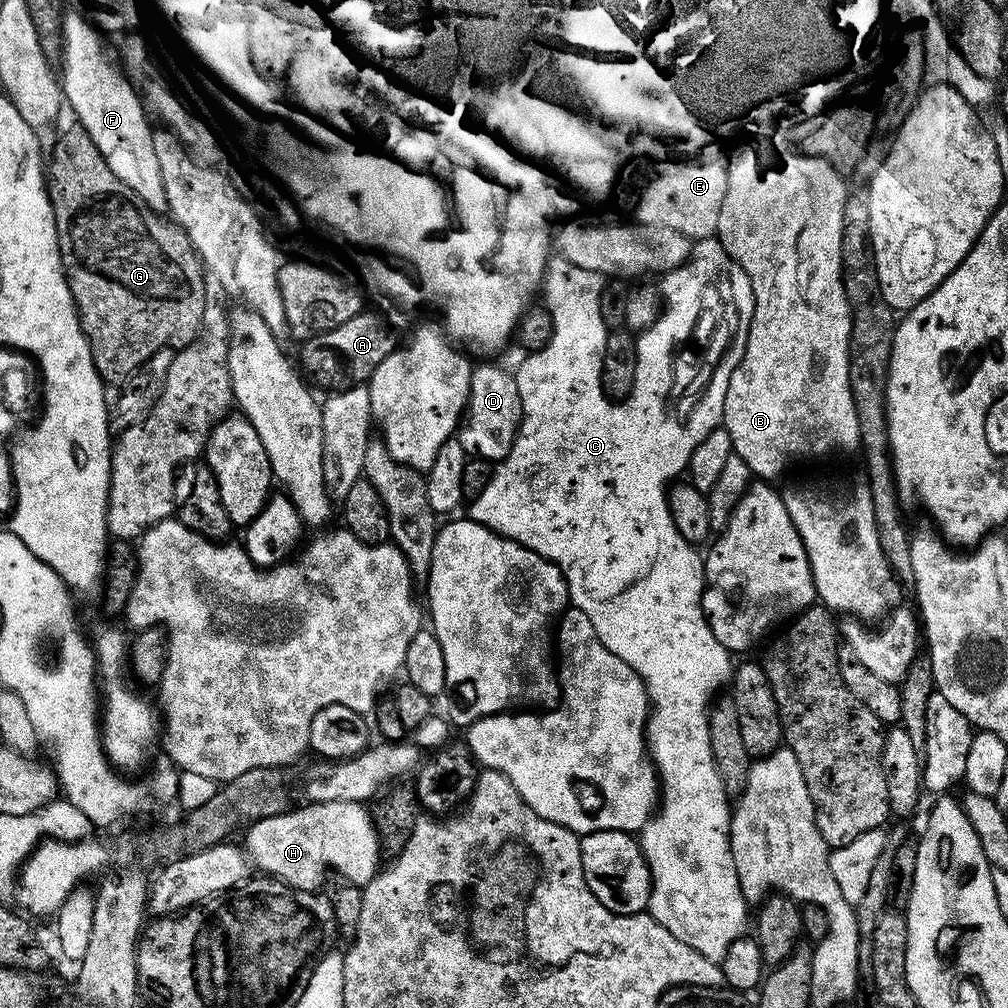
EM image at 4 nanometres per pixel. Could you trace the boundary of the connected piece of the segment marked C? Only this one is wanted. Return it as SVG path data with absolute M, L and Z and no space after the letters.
M701 237L693 243L687 261L667 271L661 277L663 278L662 282L660 281L662 311L655 323L639 335L638 347L636 349L635 385L632 387L627 399L623 402L613 402L608 393L604 391L604 352L608 349L608 338L610 335L610 329L604 325L604 319L600 313L600 296L604 292L605 277L594 270L584 269L582 266L574 265L565 258L557 259L553 259L549 263L542 285L542 297L544 296L542 304L546 311L552 315L552 338L543 350L537 351L540 352L537 356L530 357L521 366L520 372L517 371L515 373L518 394L520 395L522 410L524 411L520 422L520 431L515 444L512 445L512 453L510 453L507 460L503 461L493 471L492 478L488 481L486 490L482 490L479 498L471 501L467 505L467 515L474 522L486 525L491 532L497 532L499 536L506 536L509 540L513 540L530 550L534 550L534 554L546 558L551 564L556 564L558 570L564 576L564 581L568 583L568 598L571 607L582 610L582 614L586 614L586 618L590 618L590 622L594 622L594 634L598 634L602 646L606 646L606 650L618 654L618 658L622 658L622 662L626 662L626 666L633 668L642 678L650 701L646 744L650 749L650 759L656 765L658 779L662 789L662 799L659 801L658 811L648 821L648 825L640 829L638 833L638 843L644 851L644 857L652 875L652 893L648 899L647 911L659 924L666 926L666 930L670 930L670 934L674 934L674 938L678 938L678 942L686 942L686 946L698 950L698 954L702 954L706 958L718 962L724 957L726 950L730 950L730 942L734 942L739 936L745 935L746 928L744 928L744 923L747 920L749 923L750 920L750 912L748 916L750 905L744 899L744 895L740 889L738 870L734 870L734 854L732 853L730 838L728 837L730 797L725 792L720 772L716 769L711 746L710 726L708 725L708 713L714 701L717 699L718 693L721 691L719 688L723 684L725 687L732 679L734 673L734 663L732 664L732 660L734 660L734 656L733 653L724 649L722 644L714 638L714 634L711 633L710 626L707 624L702 606L702 598L704 597L704 589L706 587L704 560L702 559L701 553L699 556L696 553L699 551L693 545L688 544L686 538L682 538L682 534L678 534L678 526L675 525L672 511L668 508L668 482L670 480L670 470L680 470L683 467L685 469L688 460L693 457L698 448L707 441L713 432L716 432L723 425L726 393L730 388L730 378L733 377L734 372L745 358L745 348L748 345L747 339L743 337L736 338L732 344L730 342L727 345L727 348L723 351L723 354L719 357L715 365L710 381L705 387L701 398L694 406L697 407L693 410L692 415L689 416L686 426L668 416L668 404L670 402L669 396L672 388L674 392L676 386L676 348L682 342L686 341L691 334L693 336L695 333L700 313L702 313L702 300L706 296L707 289L705 290L705 288L711 282L712 278L717 276L718 272L722 271L726 266L729 267L728 252L722 246L719 237Z

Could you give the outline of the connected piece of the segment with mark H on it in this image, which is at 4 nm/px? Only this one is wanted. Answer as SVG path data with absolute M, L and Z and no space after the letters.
M335 800L321 804L308 802L305 805L305 808L296 808L293 812L285 810L276 816L260 816L249 823L253 824L249 826L242 844L251 863L255 867L257 864L261 873L283 880L285 884L307 892L317 891L321 887L319 884L323 882L324 875L331 868L336 872L341 872L347 883L363 886L371 882L382 867L380 836L376 833L371 811L358 800L354 802Z

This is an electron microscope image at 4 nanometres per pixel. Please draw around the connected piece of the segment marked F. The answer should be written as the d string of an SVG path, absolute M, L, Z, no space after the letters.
M71 15L65 20L63 17L58 28L59 35L64 35L63 99L67 107L68 104L72 107L75 119L86 130L86 134L90 134L94 146L98 146L117 181L121 185L125 184L145 209L153 208L163 213L168 203L162 190L162 176L158 174L158 158L154 158L153 129L148 128L150 120L144 105L140 103L128 77L117 65L115 68L111 58L104 53L101 33L83 15Z

